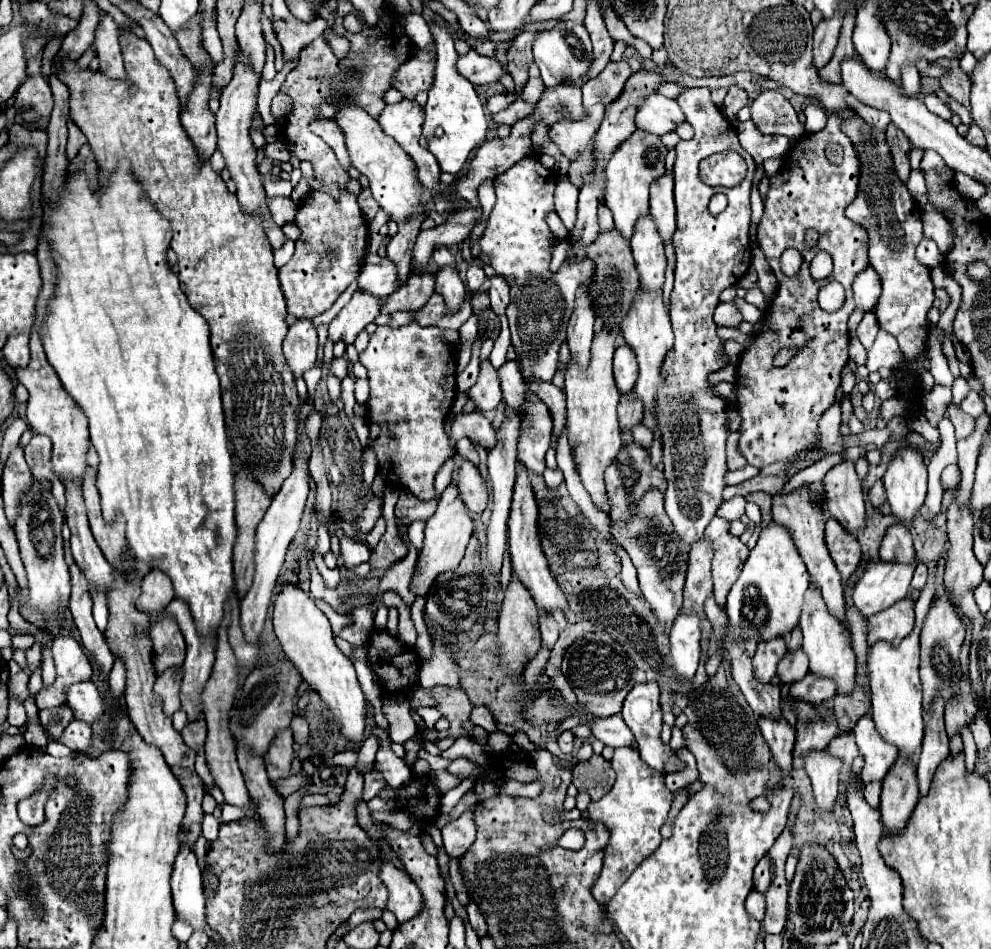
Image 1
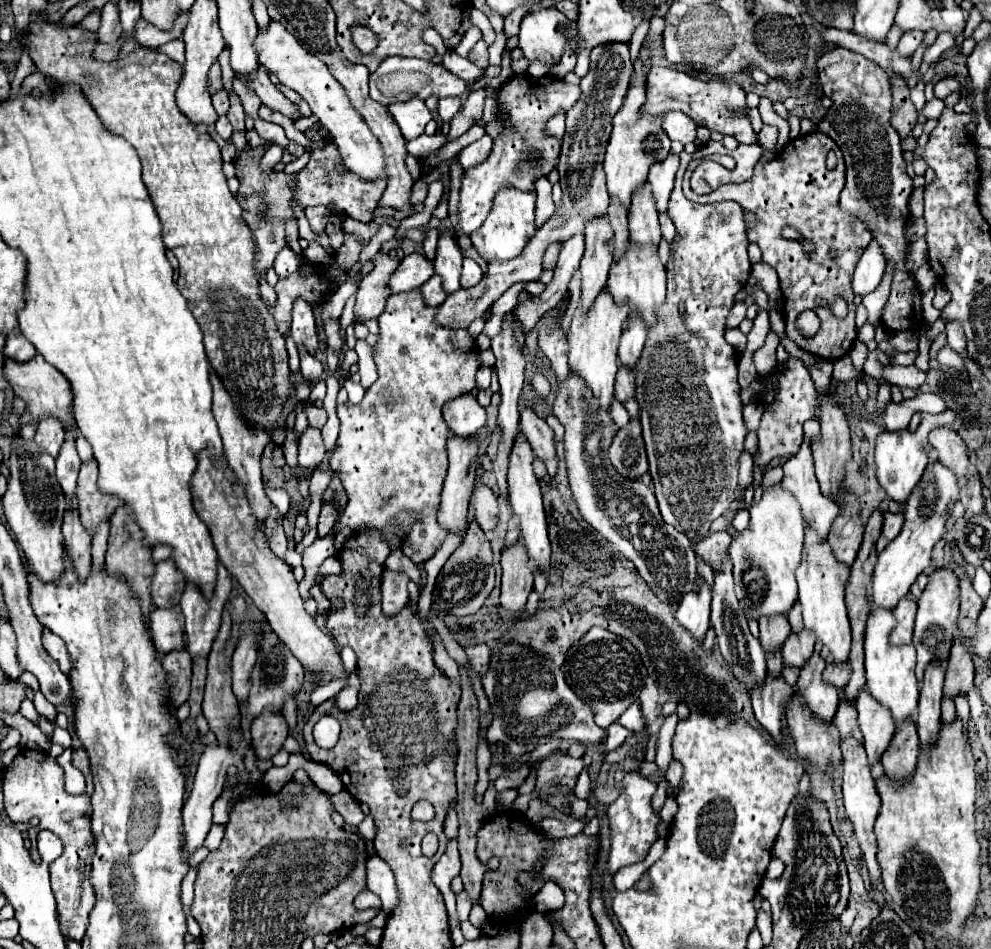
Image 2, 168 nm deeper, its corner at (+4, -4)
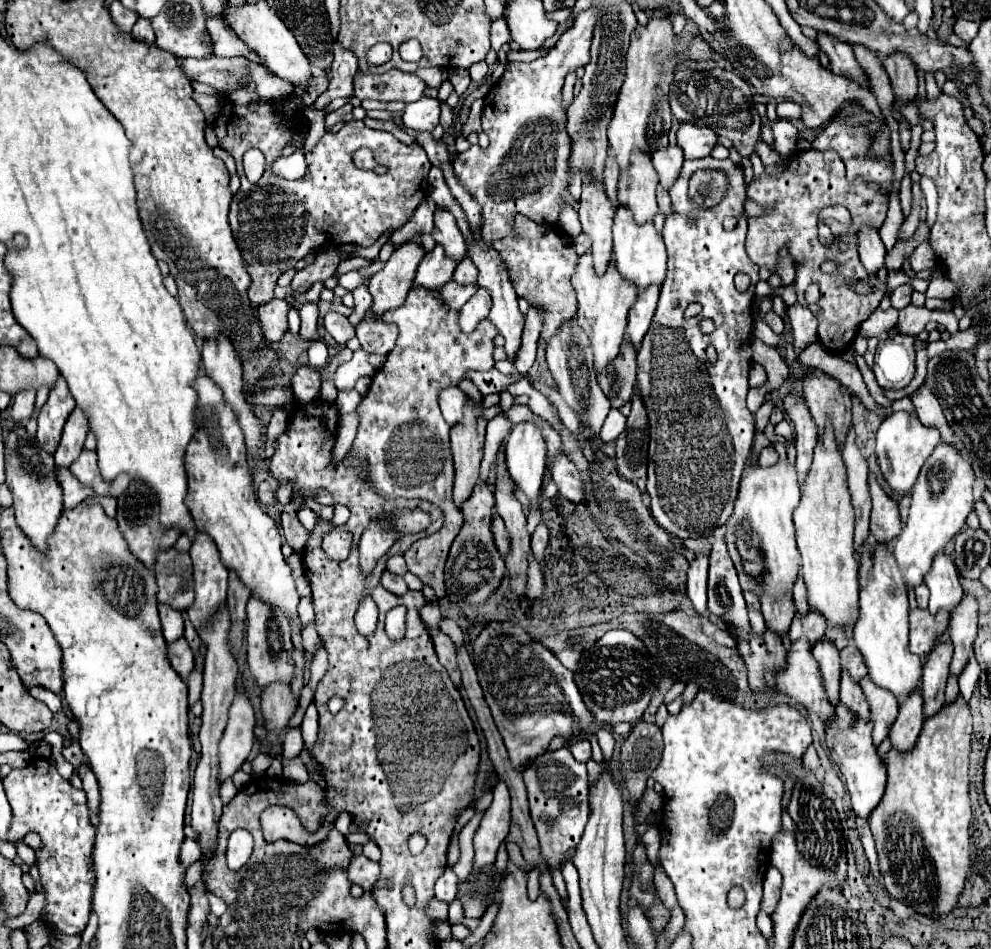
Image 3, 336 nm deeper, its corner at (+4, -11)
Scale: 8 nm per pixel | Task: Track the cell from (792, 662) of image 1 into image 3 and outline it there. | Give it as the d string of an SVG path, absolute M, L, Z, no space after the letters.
M808 607L806 615L800 615L800 613L794 615L794 621L790 625L790 639L792 641L806 637L814 645L816 641L820 641L824 637L824 633L826 633L826 619L818 611L814 611L812 607Z

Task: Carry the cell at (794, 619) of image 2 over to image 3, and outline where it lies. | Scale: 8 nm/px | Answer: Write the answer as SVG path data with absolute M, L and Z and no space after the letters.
M798 575L796 583L794 583L794 603L796 603L796 607L798 607L800 613L806 613L808 601L806 601L806 585L804 585L802 575Z

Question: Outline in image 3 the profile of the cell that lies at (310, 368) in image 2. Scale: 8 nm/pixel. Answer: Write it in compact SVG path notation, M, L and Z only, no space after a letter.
M304 303L300 307L300 335L302 337L316 337L316 325L318 325L318 305L316 303Z

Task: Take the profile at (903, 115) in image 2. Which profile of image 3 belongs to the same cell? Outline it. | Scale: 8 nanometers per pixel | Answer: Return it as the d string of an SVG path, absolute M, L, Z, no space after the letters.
M892 53L884 59L884 69L890 77L894 95L900 99L896 101L898 105L908 105L916 93L918 93L918 77L916 77L916 65L906 53Z

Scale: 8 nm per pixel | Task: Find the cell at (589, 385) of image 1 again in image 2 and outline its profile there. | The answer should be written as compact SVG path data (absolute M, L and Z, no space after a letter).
M602 292L596 298L596 304L592 304L592 312L588 312L584 320L580 320L580 316L572 318L572 326L568 332L570 370L574 376L582 378L584 384L592 390L602 410L608 410L614 400L614 382L616 382L616 372L618 372L616 350L620 344L626 318L628 318L628 312L624 312L624 308L616 308L616 302L612 300L610 292Z

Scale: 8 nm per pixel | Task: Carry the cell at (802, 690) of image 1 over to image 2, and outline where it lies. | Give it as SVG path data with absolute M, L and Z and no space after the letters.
M844 662L844 664L828 664L826 668L824 668L824 672L822 672L822 680L826 682L826 684L832 684L832 686L836 686L838 690L840 688L844 688L844 684L848 682L848 672L850 672L850 668L848 668L848 662Z

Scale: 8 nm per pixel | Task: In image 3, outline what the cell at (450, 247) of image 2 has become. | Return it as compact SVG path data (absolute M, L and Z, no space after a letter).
M436 207L434 211L434 229L430 233L436 243L440 243L446 249L446 255L462 261L466 257L466 243L464 237L456 225L456 219L450 211Z

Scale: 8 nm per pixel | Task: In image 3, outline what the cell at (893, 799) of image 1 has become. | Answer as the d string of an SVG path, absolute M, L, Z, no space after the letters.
M916 689L900 705L900 713L890 729L892 747L898 751L910 751L920 735L922 723L924 723L924 701L922 691Z

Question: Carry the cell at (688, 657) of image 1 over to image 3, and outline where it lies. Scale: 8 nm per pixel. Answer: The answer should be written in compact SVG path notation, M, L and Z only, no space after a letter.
M696 553L696 559L690 561L690 567L688 567L688 597L690 597L694 609L700 617L708 615L708 609L706 609L706 583L708 583L708 553Z

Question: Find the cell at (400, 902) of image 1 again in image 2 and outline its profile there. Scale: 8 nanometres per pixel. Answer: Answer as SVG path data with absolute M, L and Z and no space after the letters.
M370 856L366 862L366 876L368 876L368 890L380 896L382 910L390 914L398 906L398 888L390 866L378 856Z

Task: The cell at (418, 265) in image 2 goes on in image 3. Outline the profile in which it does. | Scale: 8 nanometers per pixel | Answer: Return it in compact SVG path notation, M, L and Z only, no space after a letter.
M436 245L422 259L422 263L418 267L418 273L416 273L416 279L414 279L414 287L438 289L452 279L454 269L456 269L456 261L446 255L442 245Z

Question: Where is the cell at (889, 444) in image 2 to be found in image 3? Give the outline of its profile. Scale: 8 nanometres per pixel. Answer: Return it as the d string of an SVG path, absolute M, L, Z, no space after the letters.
M898 411L898 413L888 415L882 421L882 425L878 429L878 437L876 437L878 465L880 465L888 485L902 495L908 493L918 479L918 473L920 473L920 467L924 465L924 459L928 459L928 455L932 453L932 447L936 447L938 441L940 441L938 429L922 425L916 413Z

